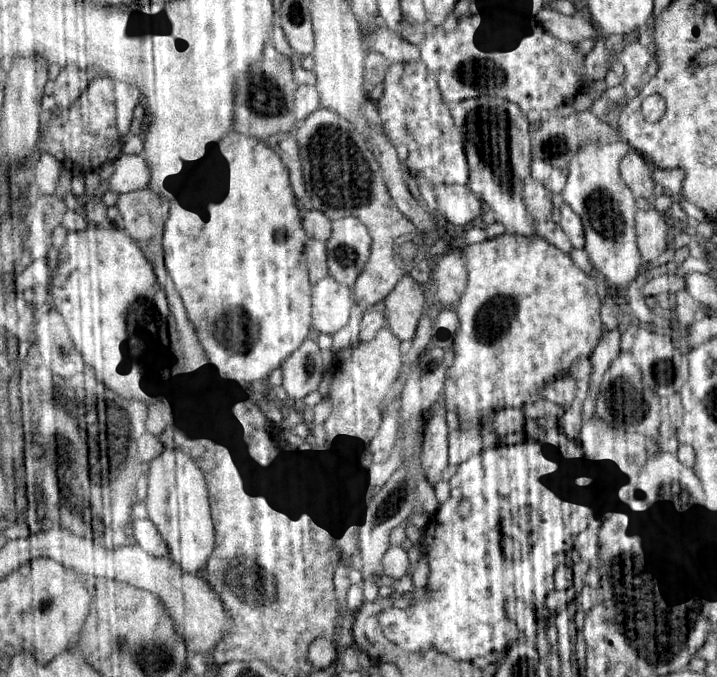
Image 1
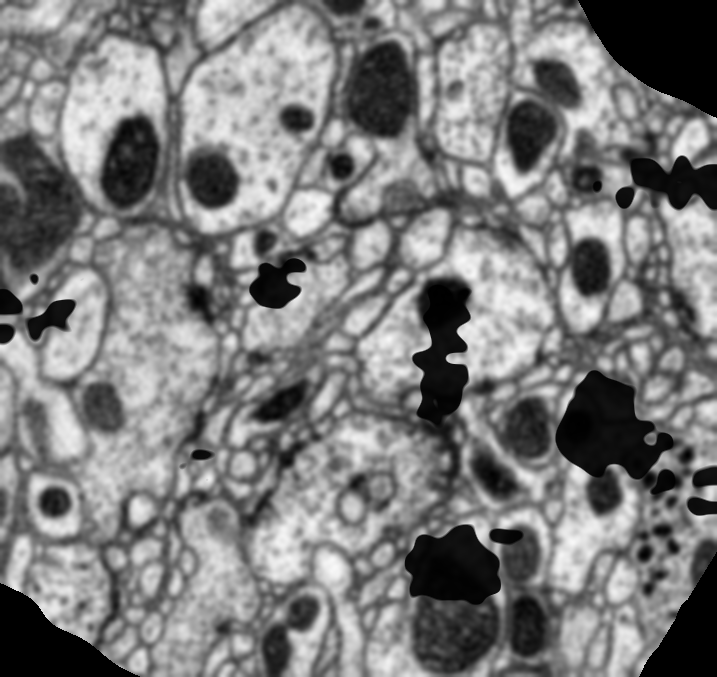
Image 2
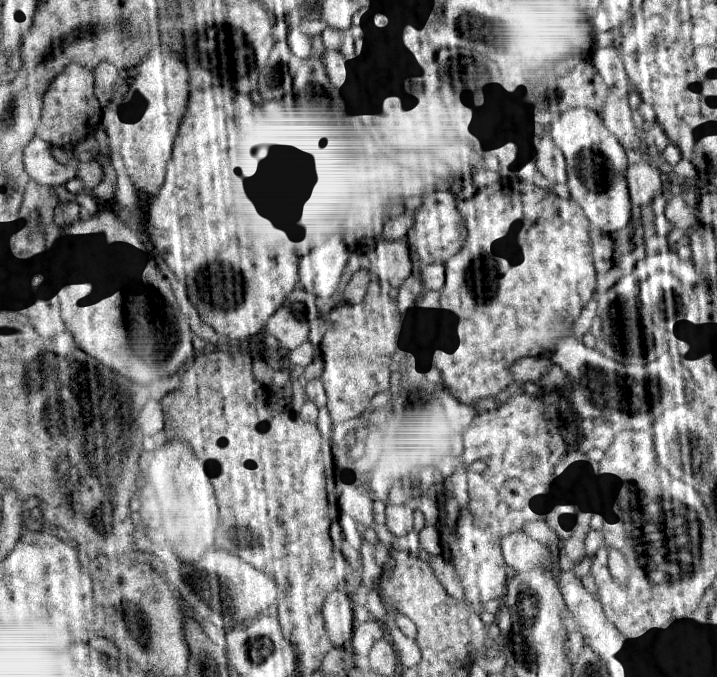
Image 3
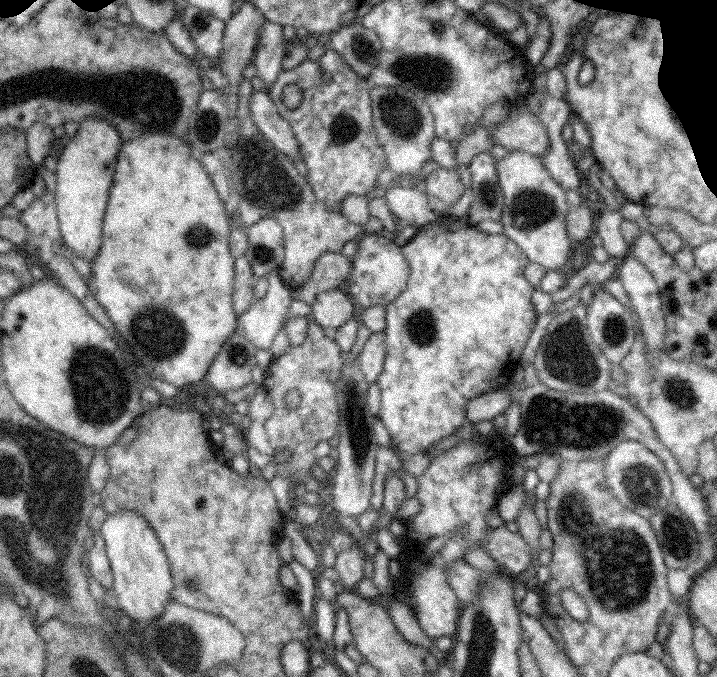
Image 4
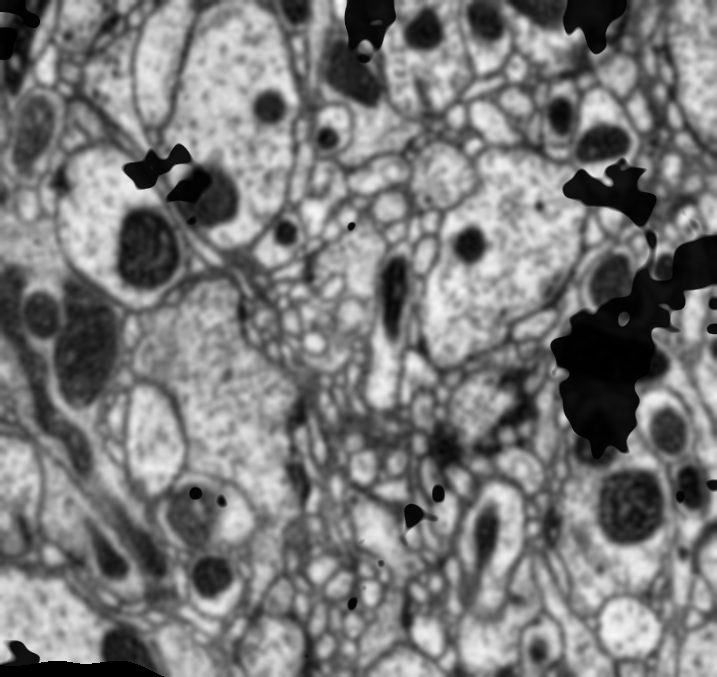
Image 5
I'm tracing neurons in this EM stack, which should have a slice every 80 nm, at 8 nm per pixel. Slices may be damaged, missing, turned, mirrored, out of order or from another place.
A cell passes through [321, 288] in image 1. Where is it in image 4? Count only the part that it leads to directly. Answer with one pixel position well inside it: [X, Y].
[260, 323]

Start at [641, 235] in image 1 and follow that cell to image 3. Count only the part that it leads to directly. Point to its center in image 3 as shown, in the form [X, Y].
[644, 181]

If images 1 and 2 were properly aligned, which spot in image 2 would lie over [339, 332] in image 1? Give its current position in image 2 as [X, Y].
[303, 234]

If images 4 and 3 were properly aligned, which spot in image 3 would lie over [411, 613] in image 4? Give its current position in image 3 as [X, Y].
[456, 574]

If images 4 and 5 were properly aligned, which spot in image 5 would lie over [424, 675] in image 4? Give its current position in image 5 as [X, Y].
[420, 580]

